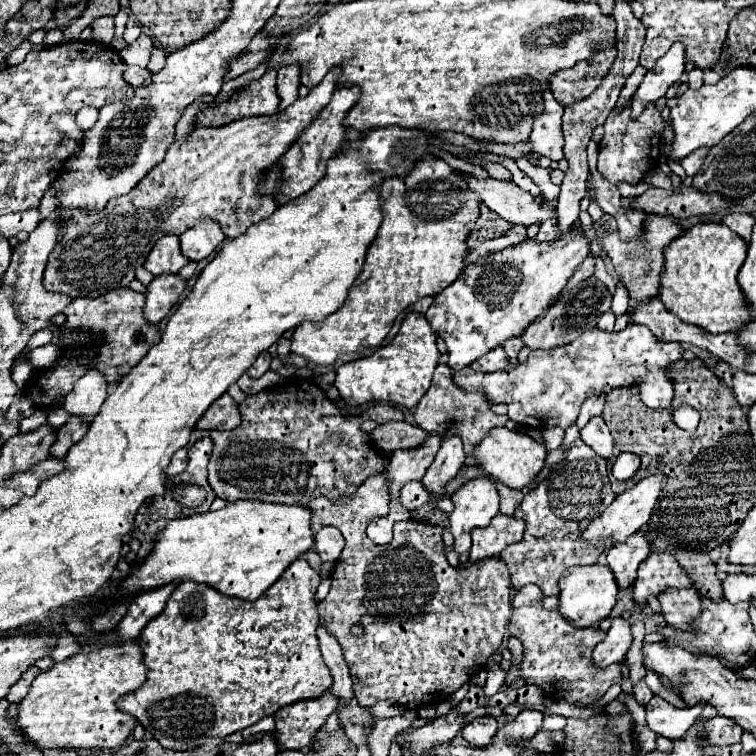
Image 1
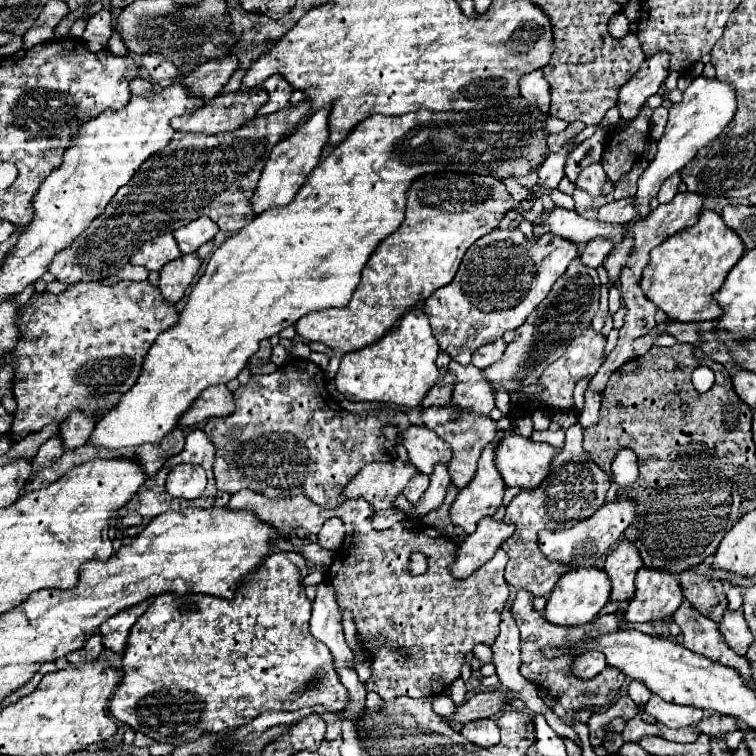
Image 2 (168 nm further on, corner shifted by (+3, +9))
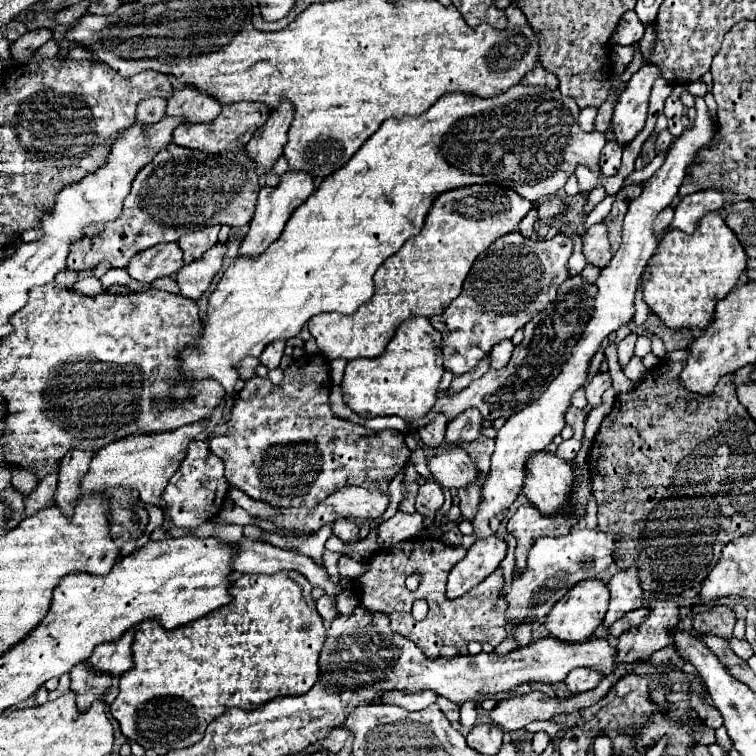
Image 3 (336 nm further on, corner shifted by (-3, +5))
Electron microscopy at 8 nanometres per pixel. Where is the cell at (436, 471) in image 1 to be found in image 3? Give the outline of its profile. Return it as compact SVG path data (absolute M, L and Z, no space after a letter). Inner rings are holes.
M396 512L394 518L390 518L388 522L380 524L376 528L376 540L378 546L382 548L392 548L392 544L398 544L402 540L410 540L414 538L418 532L424 530L422 526L424 518L416 512L416 514L404 514L404 512Z

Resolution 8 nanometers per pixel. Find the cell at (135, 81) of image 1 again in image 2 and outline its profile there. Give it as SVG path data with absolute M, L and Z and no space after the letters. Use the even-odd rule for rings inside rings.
M138 76L136 80L132 80L130 90L132 90L132 94L134 94L134 96L148 96L148 94L152 92L152 84L150 84L150 80L148 80L148 78Z

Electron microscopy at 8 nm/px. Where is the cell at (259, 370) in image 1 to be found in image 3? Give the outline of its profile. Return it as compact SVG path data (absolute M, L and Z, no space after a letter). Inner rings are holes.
M274 340L274 342L270 342L270 344L264 348L264 352L262 352L262 356L260 356L260 362L262 362L266 368L278 368L280 358L282 358L282 354L284 354L284 346L286 346L286 340Z

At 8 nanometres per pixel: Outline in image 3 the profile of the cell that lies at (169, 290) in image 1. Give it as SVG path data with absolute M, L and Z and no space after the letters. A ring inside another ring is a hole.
M218 242L214 244L214 248L210 248L204 254L204 258L194 260L194 264L182 266L176 280L180 286L180 294L192 300L198 300L208 290L214 276L220 272L224 256L226 256L226 244Z

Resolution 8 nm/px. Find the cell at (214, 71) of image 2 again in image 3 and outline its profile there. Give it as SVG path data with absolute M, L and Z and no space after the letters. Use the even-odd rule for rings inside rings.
M182 88L172 94L166 106L166 116L180 116L188 124L212 122L222 110L222 104L194 88Z

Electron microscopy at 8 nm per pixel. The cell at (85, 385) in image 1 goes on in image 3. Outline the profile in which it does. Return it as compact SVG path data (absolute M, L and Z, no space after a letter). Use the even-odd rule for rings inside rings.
M70 450L60 464L56 504L58 504L58 508L62 508L64 516L74 514L74 504L76 504L78 496L82 496L82 492L78 492L78 484L80 484L82 476L86 474L86 468L90 468L90 460L92 460L90 452Z

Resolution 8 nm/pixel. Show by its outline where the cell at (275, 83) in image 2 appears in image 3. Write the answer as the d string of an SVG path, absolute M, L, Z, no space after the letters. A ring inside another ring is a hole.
M284 100L276 112L268 118L268 122L256 130L252 140L246 144L246 154L258 164L258 176L266 174L282 156L282 148L286 144L286 134L292 122L292 106Z

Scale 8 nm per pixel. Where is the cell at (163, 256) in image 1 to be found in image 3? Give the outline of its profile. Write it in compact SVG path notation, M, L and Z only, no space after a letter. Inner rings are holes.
M176 242L170 244L158 244L152 246L150 250L138 252L130 264L128 264L128 274L134 280L140 282L154 282L158 278L172 276L184 266L182 262L182 250Z

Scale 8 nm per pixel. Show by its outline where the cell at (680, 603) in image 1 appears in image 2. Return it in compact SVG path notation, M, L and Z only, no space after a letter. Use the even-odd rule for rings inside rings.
M686 600L672 614L672 620L682 628L682 634L684 634L682 646L684 648L690 648L692 652L708 656L710 660L722 662L724 666L736 668L742 674L742 678L746 680L746 684L752 684L752 688L754 688L748 660L744 656L738 656L736 652L732 652L724 644L724 640L722 640L722 636L718 632L718 624L716 622L712 622L710 618L704 618Z

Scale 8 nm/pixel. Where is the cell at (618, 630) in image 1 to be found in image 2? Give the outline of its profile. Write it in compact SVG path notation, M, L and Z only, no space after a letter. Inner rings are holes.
M592 650L592 652L584 652L584 654L580 654L580 656L576 658L576 662L574 662L574 670L572 670L572 672L574 672L578 678L588 680L588 678L600 674L604 668L606 668L604 654Z

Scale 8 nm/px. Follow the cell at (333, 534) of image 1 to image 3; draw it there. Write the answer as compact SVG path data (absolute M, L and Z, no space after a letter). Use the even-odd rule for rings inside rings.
M336 520L332 524L332 534L342 542L356 542L360 536L360 528L352 520Z

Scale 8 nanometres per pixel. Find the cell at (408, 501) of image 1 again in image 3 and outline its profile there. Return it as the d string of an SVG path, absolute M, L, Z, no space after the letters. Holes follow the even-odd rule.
M428 480L424 486L420 486L420 492L416 496L416 510L422 512L422 516L426 516L424 528L432 526L436 512L440 510L442 504L444 504L444 494L436 482Z

